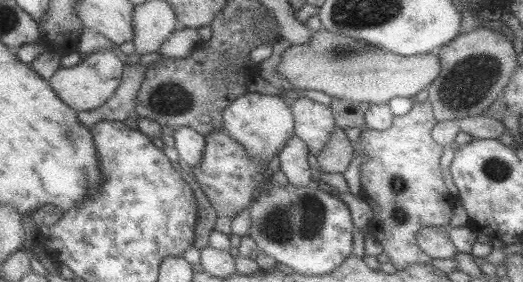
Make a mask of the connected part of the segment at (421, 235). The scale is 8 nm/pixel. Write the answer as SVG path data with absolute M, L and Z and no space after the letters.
M427 226L417 232L419 247L433 259L452 259L458 249L449 237L449 226Z

